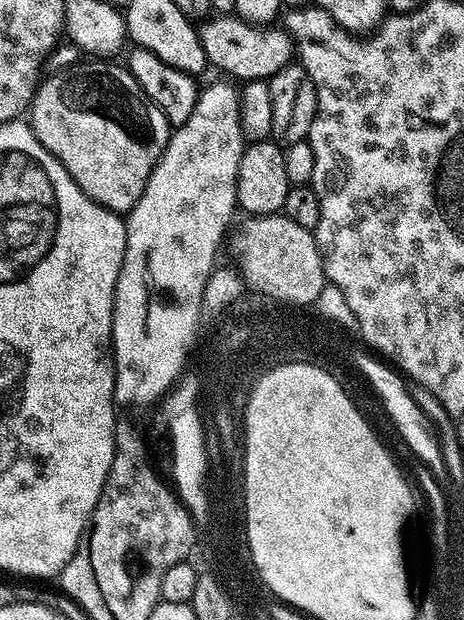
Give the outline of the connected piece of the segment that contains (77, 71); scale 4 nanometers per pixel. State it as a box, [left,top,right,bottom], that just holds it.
[30,59,170,214]

